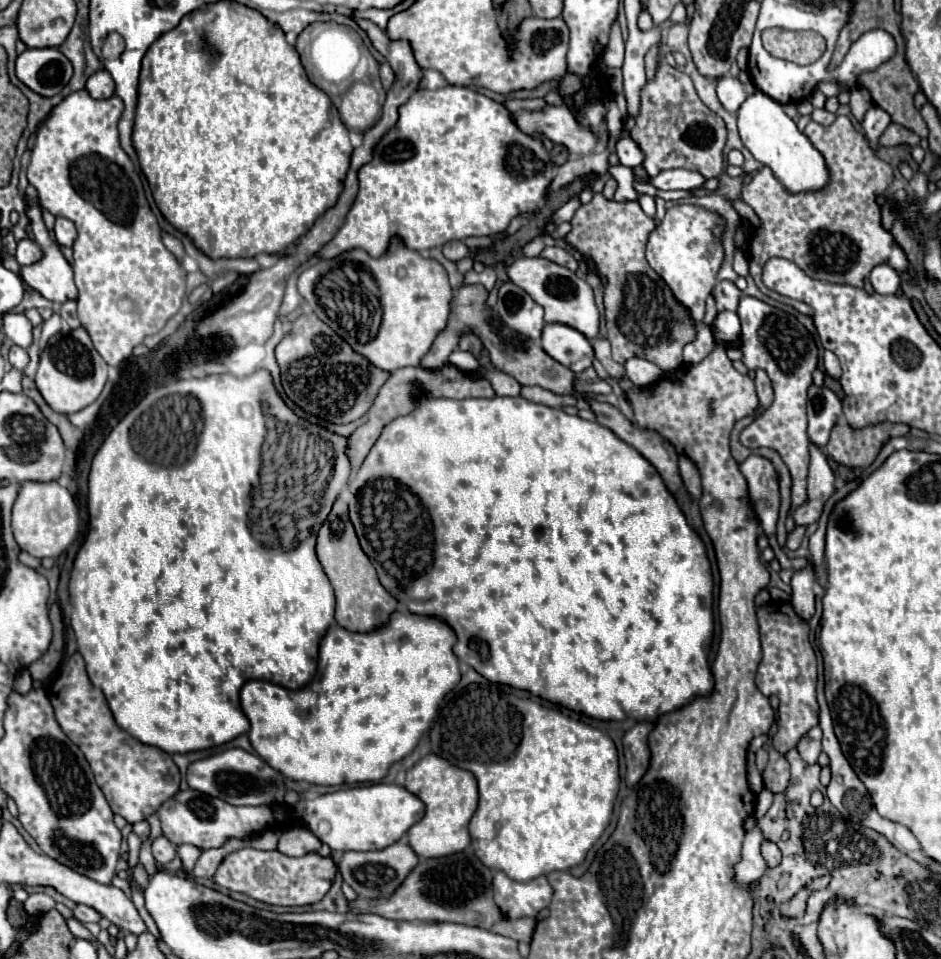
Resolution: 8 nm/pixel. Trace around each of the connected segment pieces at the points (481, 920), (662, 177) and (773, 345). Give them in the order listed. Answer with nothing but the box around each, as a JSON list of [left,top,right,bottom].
[[348,849,502,931],[650,169,706,191],[736,295,818,533]]

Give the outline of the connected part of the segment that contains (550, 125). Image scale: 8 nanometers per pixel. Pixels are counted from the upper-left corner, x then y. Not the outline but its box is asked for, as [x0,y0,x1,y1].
[512,105,598,153]

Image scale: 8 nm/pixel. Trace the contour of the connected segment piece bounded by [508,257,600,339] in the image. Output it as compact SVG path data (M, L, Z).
M520 257L508 265L508 277L514 285L522 287L538 305L544 307L546 323L568 325L586 335L586 339L596 339L600 335L600 313L594 303L592 287L584 279L576 277L574 271L542 257Z

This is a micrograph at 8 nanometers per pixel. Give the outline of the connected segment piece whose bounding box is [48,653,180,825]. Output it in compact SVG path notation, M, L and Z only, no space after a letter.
M74 653L62 665L60 675L52 683L48 697L54 707L58 725L68 735L68 739L76 743L86 755L94 779L116 815L122 815L130 825L134 825L148 819L166 799L176 795L180 785L180 771L172 757L158 747L138 743L116 725L106 697L98 687L90 683L80 653Z

